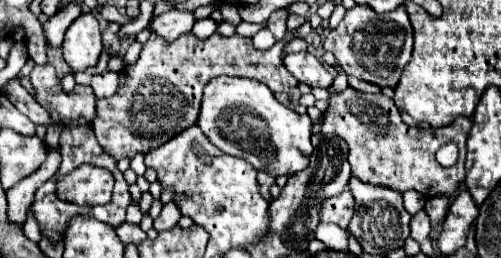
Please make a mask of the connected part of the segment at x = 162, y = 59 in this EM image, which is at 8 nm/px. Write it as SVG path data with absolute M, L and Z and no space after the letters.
M289 16L285 38L275 42L269 50L253 48L251 38L239 34L213 34L201 40L189 32L179 36L175 42L167 42L163 38L157 38L157 34L151 34L141 50L139 60L119 72L117 92L109 98L97 100L95 104L97 112L91 122L91 128L99 144L115 160L131 160L135 154L147 154L163 146L167 140L171 140L185 128L197 124L203 86L217 76L253 78L269 86L269 90L275 94L289 92L289 88L297 86L297 80L281 64L281 58L283 48L295 38L293 32L303 26L303 22L305 18L301 16Z

